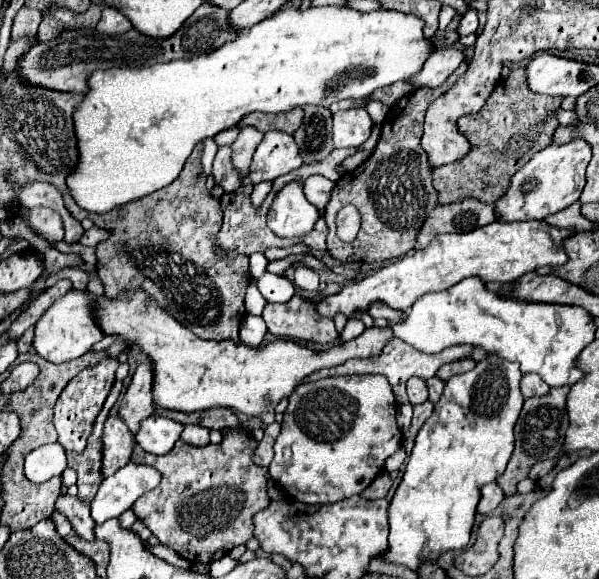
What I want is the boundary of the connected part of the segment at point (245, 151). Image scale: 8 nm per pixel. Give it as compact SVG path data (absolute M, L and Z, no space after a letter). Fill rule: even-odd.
M245 126L245 128L241 128L237 140L231 144L231 150L233 150L231 162L241 178L247 178L249 166L251 166L251 156L255 152L257 144L261 142L261 138L263 138L263 134L257 128Z

